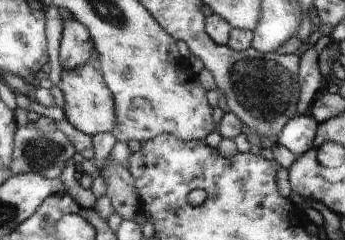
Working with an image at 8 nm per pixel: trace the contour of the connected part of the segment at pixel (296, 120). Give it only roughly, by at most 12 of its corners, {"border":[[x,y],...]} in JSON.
{"border":[[295,115],[278,143],[298,157],[312,148],[319,124]]}

